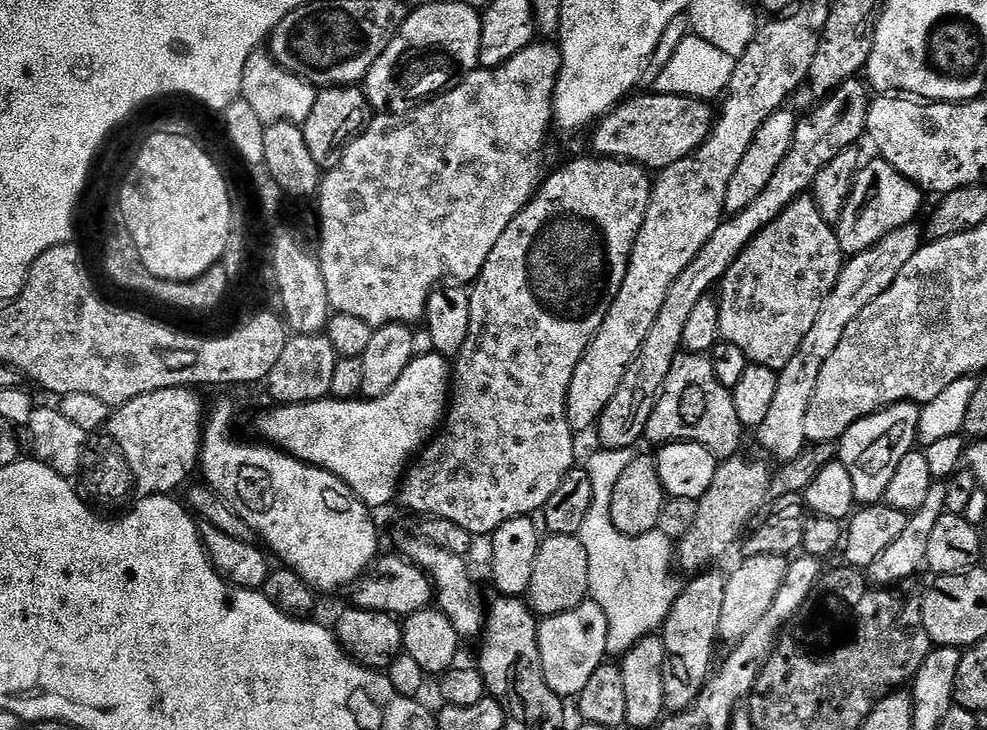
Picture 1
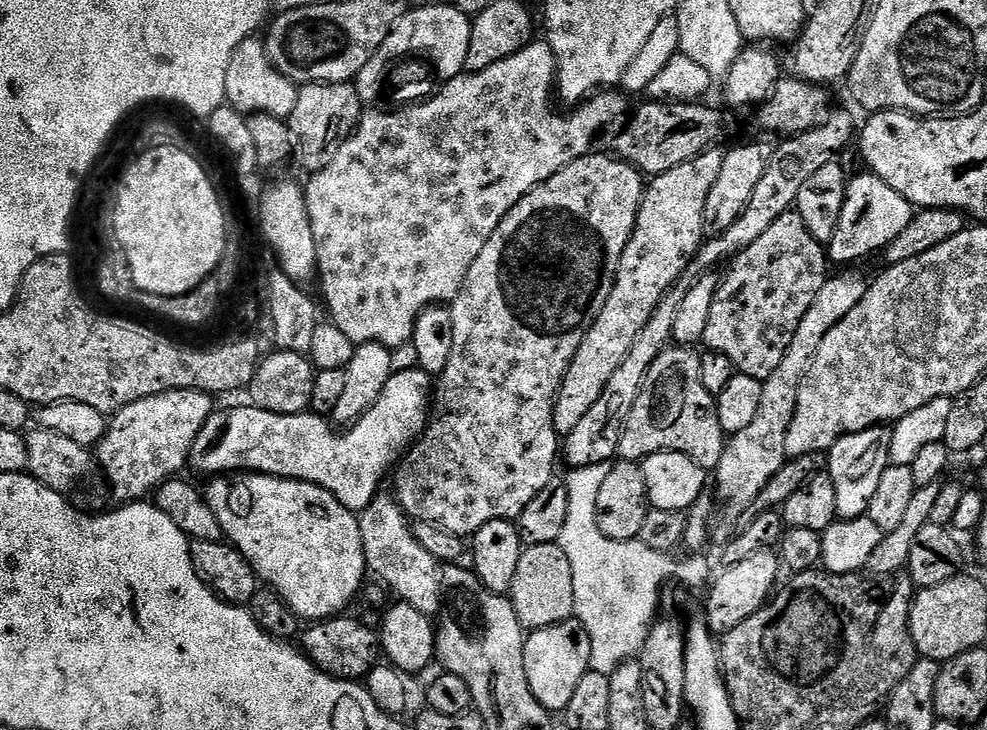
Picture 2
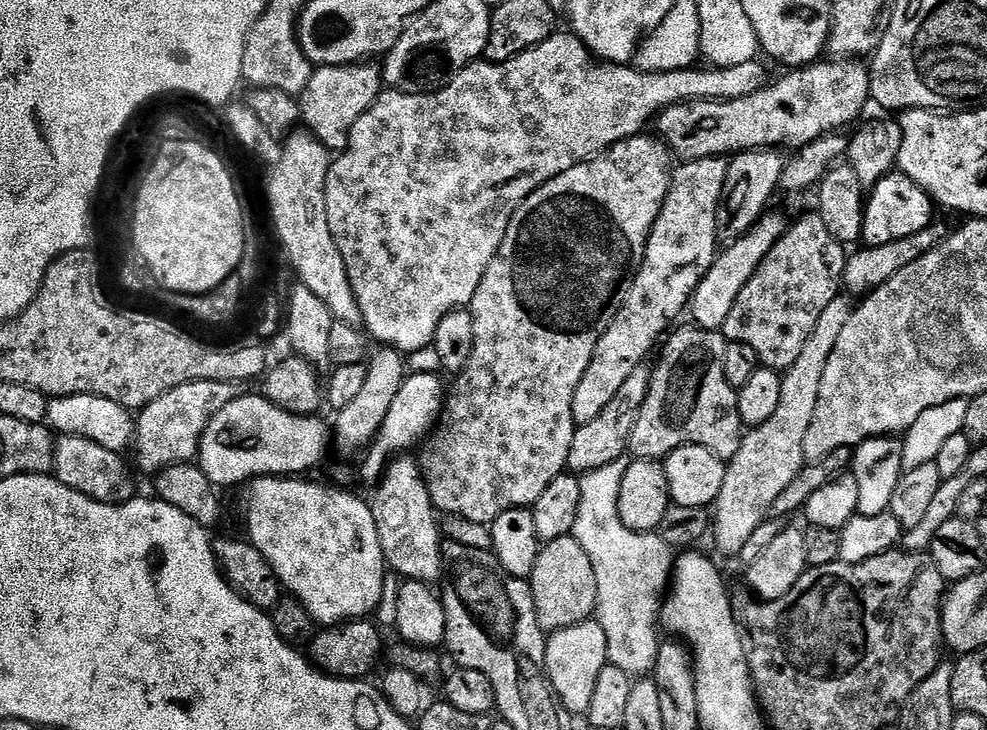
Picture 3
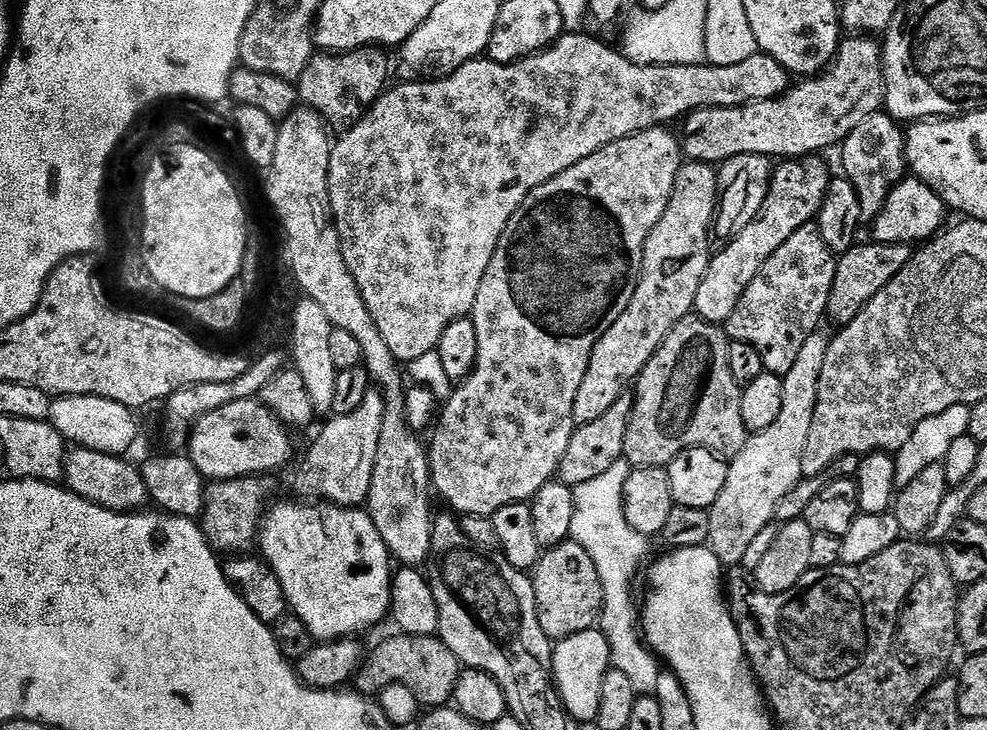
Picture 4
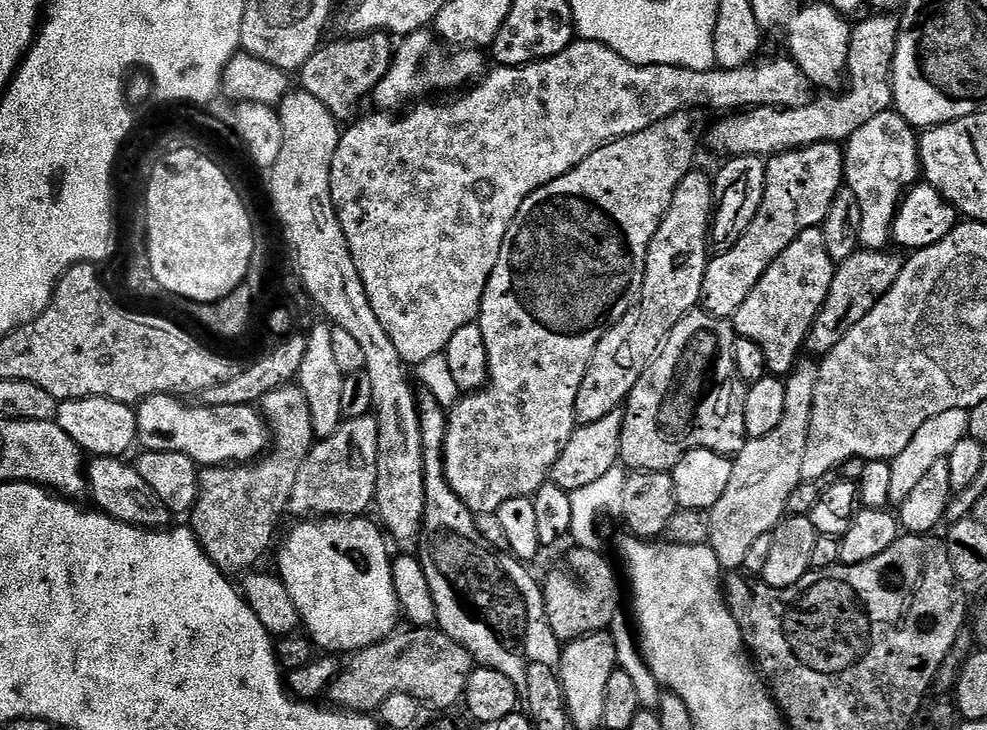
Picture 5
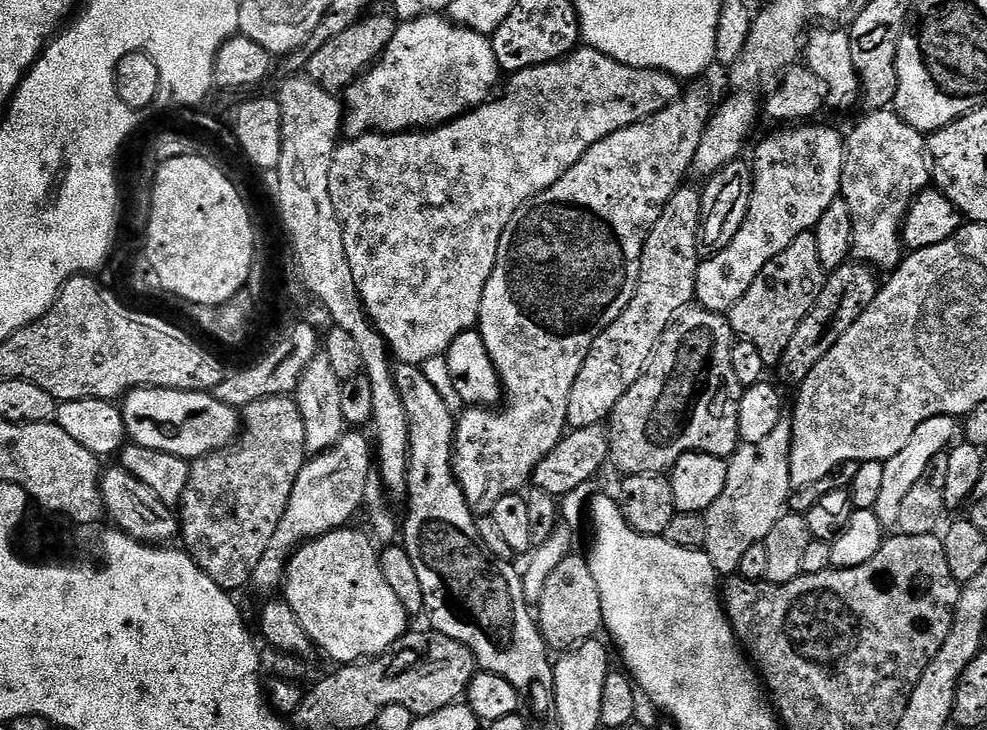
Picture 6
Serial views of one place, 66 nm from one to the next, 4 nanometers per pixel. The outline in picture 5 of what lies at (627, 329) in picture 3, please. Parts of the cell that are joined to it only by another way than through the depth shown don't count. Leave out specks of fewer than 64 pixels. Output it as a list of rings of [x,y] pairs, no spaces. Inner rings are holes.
[[[693,170],[684,175],[682,182],[674,190],[674,198],[648,247],[644,267],[644,285],[640,291],[640,297],[637,298],[636,305],[604,335],[602,342],[598,342],[594,350],[594,358],[590,358],[586,378],[582,378],[582,386],[578,390],[576,399],[576,419],[581,425],[594,423],[604,418],[627,401],[630,390],[634,390],[638,378],[647,370],[648,364],[659,352],[660,345],[670,334],[672,327],[701,303],[704,275],[710,259],[708,248],[710,249],[713,183],[711,175],[707,176],[704,172]]]

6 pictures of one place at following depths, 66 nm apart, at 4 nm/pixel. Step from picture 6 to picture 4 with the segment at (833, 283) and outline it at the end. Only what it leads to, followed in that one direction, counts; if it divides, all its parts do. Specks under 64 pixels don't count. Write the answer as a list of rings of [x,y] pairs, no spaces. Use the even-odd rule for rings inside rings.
[[[857,242],[852,245],[850,250],[839,253],[836,262],[836,273],[834,274],[834,286],[830,290],[828,311],[826,313],[827,319],[829,321],[832,319],[836,326],[854,322],[854,318],[858,318],[858,314],[862,314],[862,310],[866,310],[866,306],[872,301],[874,294],[881,292],[909,264],[914,255],[914,248],[911,244],[867,243]]]

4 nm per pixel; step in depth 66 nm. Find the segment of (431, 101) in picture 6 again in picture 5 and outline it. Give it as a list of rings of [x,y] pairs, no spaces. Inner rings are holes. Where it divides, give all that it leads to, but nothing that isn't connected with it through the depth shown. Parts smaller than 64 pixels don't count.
[[[421,30],[412,32],[399,41],[398,47],[395,49],[395,55],[392,57],[389,72],[378,82],[370,95],[370,100],[376,103],[375,107],[377,109],[400,110],[411,105],[417,99],[415,96],[423,90],[424,84],[432,83],[436,88],[461,87],[460,89],[463,89],[465,86],[479,81],[485,75],[484,56],[480,53],[483,51],[480,50],[457,51],[460,52],[457,56],[452,56],[449,60],[442,61],[432,73],[424,72],[424,59],[427,58],[428,51],[432,48],[432,40],[434,41],[434,36],[431,31]]]

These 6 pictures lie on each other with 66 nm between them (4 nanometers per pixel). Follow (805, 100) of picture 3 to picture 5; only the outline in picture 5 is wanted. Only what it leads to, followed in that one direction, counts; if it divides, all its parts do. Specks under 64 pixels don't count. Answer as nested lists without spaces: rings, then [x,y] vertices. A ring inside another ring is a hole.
[[[872,14],[869,20],[864,20],[853,27],[852,40],[848,44],[848,62],[846,65],[846,80],[852,83],[852,88],[845,90],[841,96],[820,96],[817,100],[795,104],[793,108],[750,108],[740,110],[735,114],[725,115],[708,132],[708,148],[717,152],[720,158],[733,156],[759,156],[767,158],[777,152],[788,152],[792,148],[805,148],[811,144],[835,144],[847,142],[859,130],[866,126],[870,118],[889,111],[892,102],[892,59],[896,53],[896,35],[900,32],[897,17],[892,14]]]

